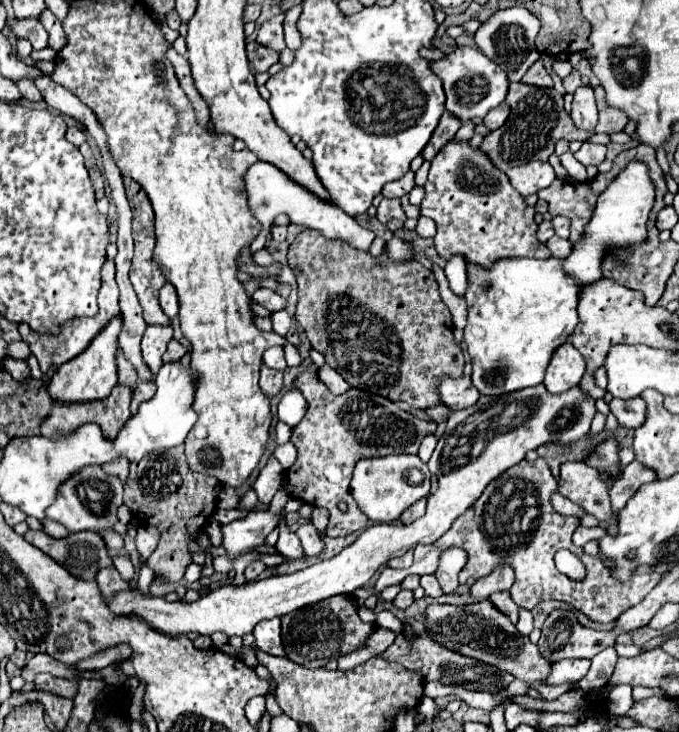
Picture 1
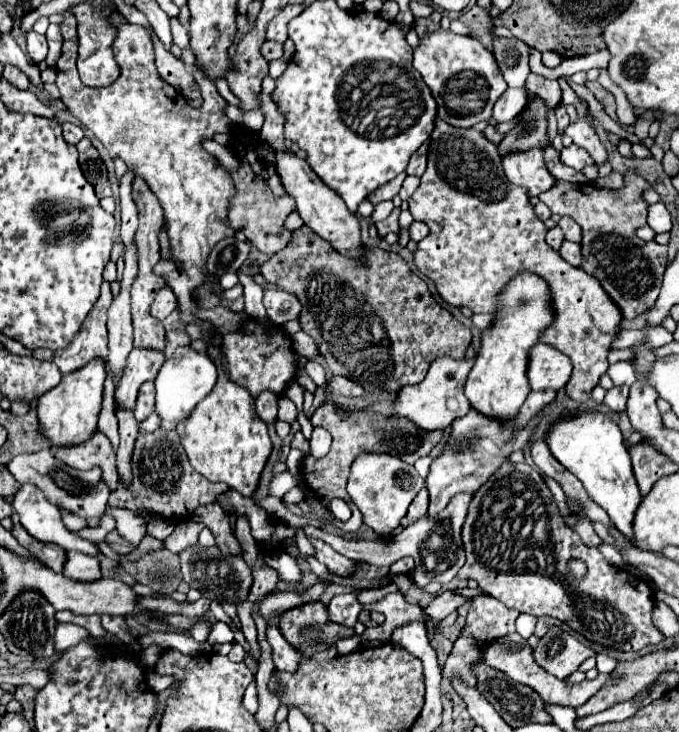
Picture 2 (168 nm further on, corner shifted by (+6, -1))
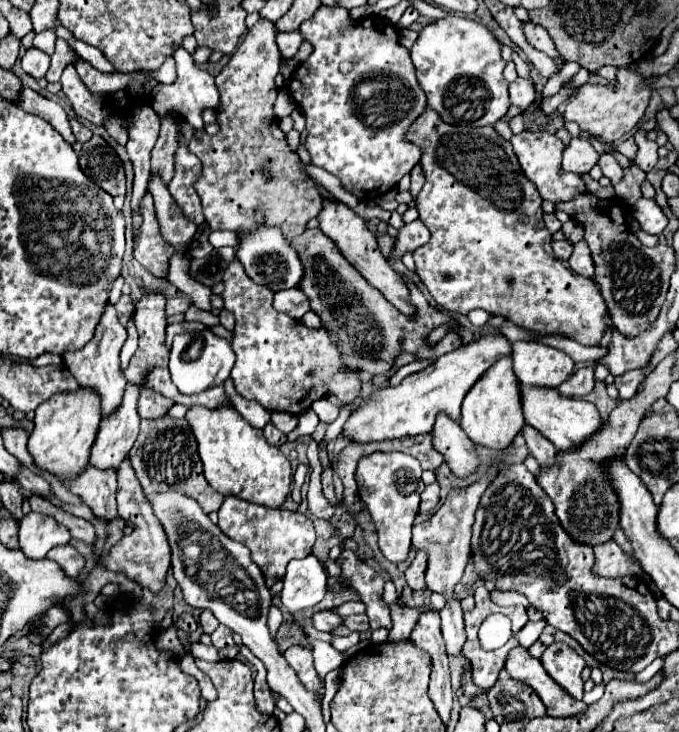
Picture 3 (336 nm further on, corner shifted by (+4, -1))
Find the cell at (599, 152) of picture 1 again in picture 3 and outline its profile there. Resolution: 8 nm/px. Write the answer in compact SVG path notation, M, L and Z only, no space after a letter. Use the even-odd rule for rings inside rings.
M571 139L569 147L563 151L563 171L571 173L589 173L589 169L597 163L599 155L597 151L589 145L587 139Z

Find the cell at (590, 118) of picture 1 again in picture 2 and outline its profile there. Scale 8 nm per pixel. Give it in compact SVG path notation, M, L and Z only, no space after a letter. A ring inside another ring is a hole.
M579 119L577 123L567 125L565 135L573 137L573 143L577 143L579 147L587 149L589 155L593 157L595 165L603 165L607 161L607 149L603 147L603 143L599 141L597 133L591 129L591 123L587 119Z

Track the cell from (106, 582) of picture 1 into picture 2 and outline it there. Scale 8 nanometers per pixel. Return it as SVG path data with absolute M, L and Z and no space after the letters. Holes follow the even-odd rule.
M67 551L63 573L67 577L73 577L79 581L95 581L101 577L97 557L91 557L91 555L85 555L79 551Z

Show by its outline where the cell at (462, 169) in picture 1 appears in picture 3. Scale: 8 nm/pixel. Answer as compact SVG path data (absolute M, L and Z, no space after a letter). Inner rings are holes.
M429 107L413 123L407 139L423 149L421 165L425 171L425 185L415 199L415 207L419 219L431 231L429 243L415 249L413 259L417 275L427 285L437 305L445 311L463 315L471 309L485 309L487 313L501 315L525 329L563 335L581 345L599 345L607 331L605 299L593 279L577 275L567 261L553 255L551 233L543 223L541 197L533 183L525 179L511 143L497 135L493 127L449 125ZM481 193L499 193L499 197L505 199L495 207L495 203Z

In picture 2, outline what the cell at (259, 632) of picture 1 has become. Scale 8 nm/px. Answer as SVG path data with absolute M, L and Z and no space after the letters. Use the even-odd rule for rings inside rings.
M277 627L267 629L267 641L273 647L273 663L279 671L297 671L299 669L299 663L301 663L299 651L295 651L295 647L291 647L285 641L285 637L281 635Z

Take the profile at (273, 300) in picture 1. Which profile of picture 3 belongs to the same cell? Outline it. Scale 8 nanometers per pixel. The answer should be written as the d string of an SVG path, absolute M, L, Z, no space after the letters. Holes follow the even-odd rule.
M283 289L277 291L273 297L273 307L275 311L281 311L289 315L291 319L301 319L309 311L309 299L301 289Z

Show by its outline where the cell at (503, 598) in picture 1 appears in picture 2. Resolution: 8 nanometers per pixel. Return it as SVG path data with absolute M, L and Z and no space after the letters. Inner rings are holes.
M481 595L481 597L473 597L471 599L471 607L469 607L469 615L467 615L467 623L461 631L461 637L455 641L453 649L451 649L451 655L445 663L445 671L443 671L443 677L445 679L451 679L453 673L459 673L461 679L469 685L475 685L475 673L473 673L473 665L475 663L481 663L483 657L481 657L481 651L483 647L487 647L491 641L499 639L499 637L505 637L509 633L515 633L515 619L519 617L519 611L515 609L509 609L505 607L503 603L499 603L497 599L489 597L489 595Z

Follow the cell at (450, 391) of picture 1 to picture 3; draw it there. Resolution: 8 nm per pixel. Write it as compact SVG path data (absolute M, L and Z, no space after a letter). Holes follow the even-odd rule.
M485 335L479 341L471 341L467 345L461 345L459 349L441 355L427 369L407 375L399 387L385 387L385 389L373 393L365 401L365 405L349 417L349 421L343 427L343 433L349 435L349 439L353 439L353 441L383 441L383 439L399 439L405 435L431 433L439 413L445 413L449 419L459 421L461 419L461 403L463 403L463 397L467 395L467 391L473 387L473 383L487 371L487 367L495 359L499 359L501 355L507 355L507 353L511 353L511 343L505 337L497 337L497 335Z

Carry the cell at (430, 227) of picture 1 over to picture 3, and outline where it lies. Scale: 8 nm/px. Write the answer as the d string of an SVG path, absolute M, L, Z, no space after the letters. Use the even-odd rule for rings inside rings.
M419 219L409 223L409 225L405 225L403 229L399 229L393 257L401 257L405 251L415 251L417 247L425 245L429 241L429 237L431 237L429 229Z

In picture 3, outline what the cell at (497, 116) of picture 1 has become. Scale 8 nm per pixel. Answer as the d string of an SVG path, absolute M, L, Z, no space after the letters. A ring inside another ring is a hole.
M527 79L513 81L509 85L509 97L511 97L511 105L517 105L521 111L525 111L535 101L533 81L527 81Z

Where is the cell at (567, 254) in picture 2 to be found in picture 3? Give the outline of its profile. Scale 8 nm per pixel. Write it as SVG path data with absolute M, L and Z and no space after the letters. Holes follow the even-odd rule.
M579 241L573 245L573 253L567 263L575 273L583 277L593 277L593 259L591 259L591 253L585 241Z

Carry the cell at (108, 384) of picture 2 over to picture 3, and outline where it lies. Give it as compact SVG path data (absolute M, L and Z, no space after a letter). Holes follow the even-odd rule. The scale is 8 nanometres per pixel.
M133 319L128 321L126 328L128 337L121 349L119 356L120 367L122 371L124 371L128 367L130 359L138 347L138 338L139 338Z

